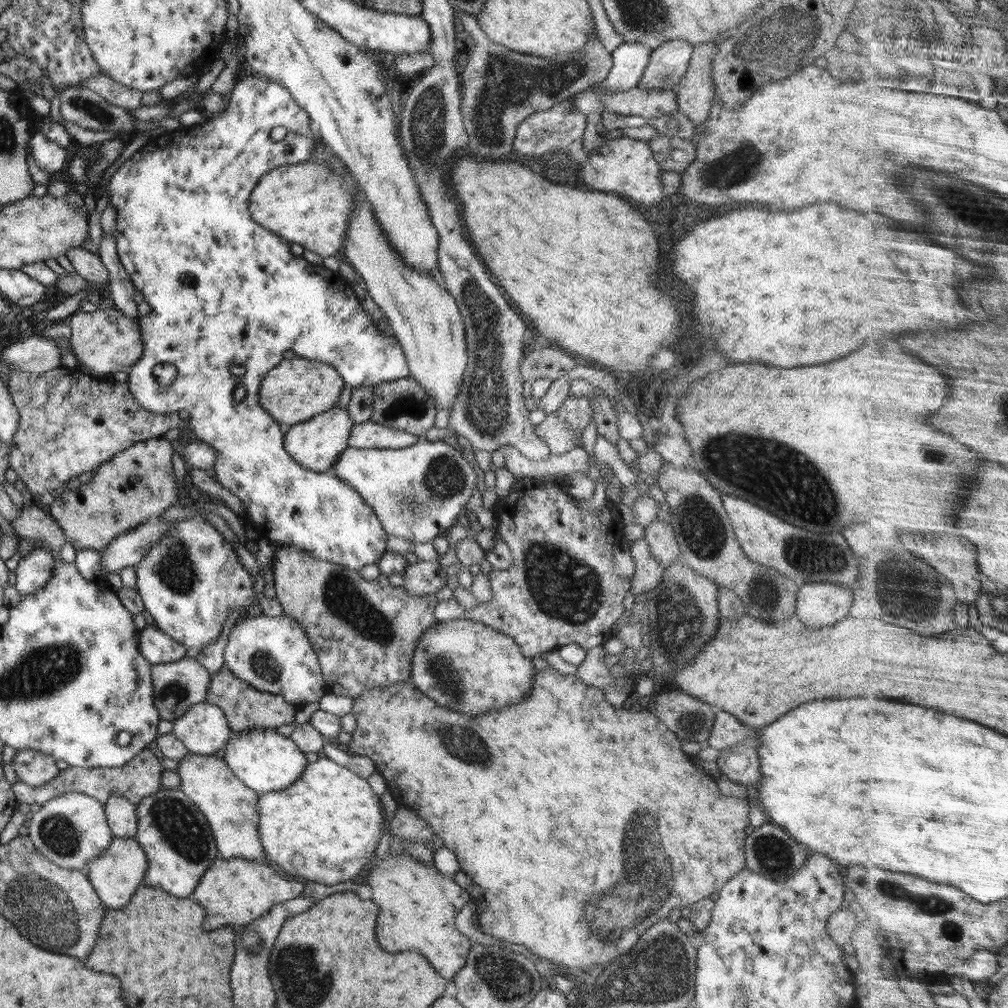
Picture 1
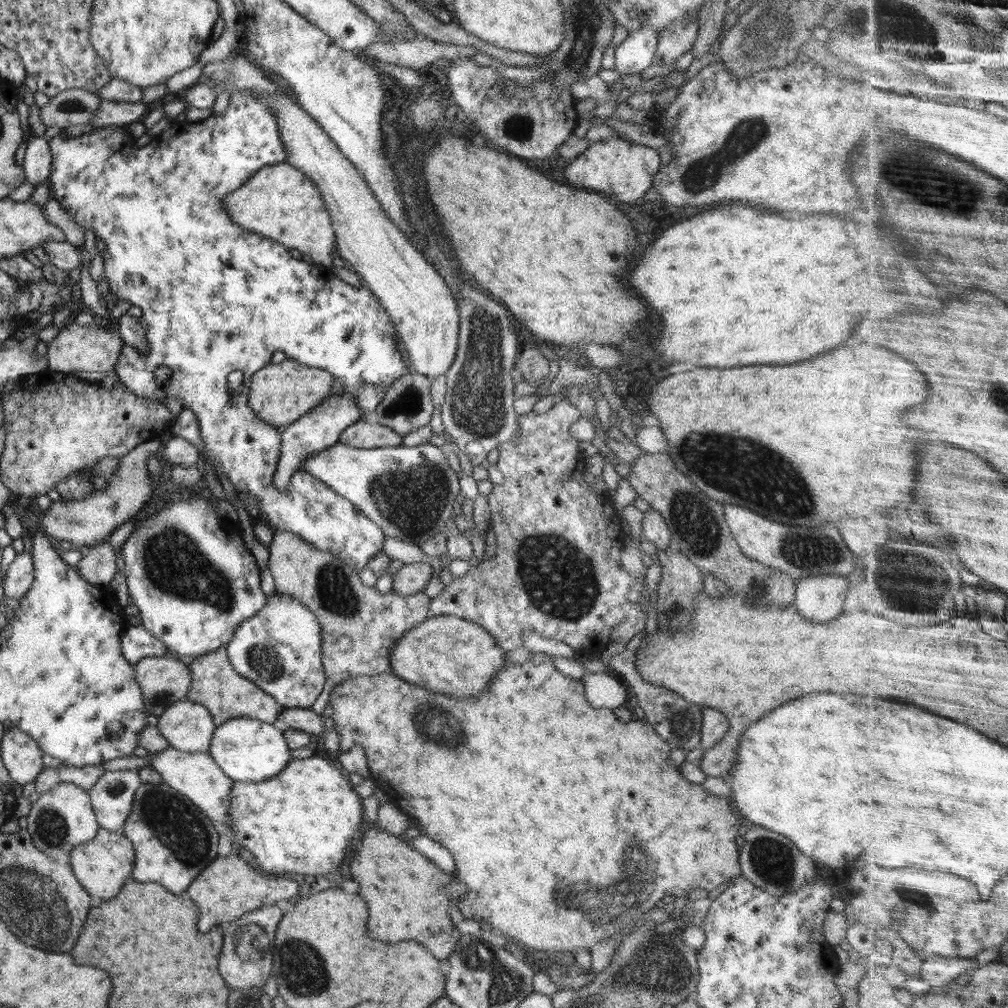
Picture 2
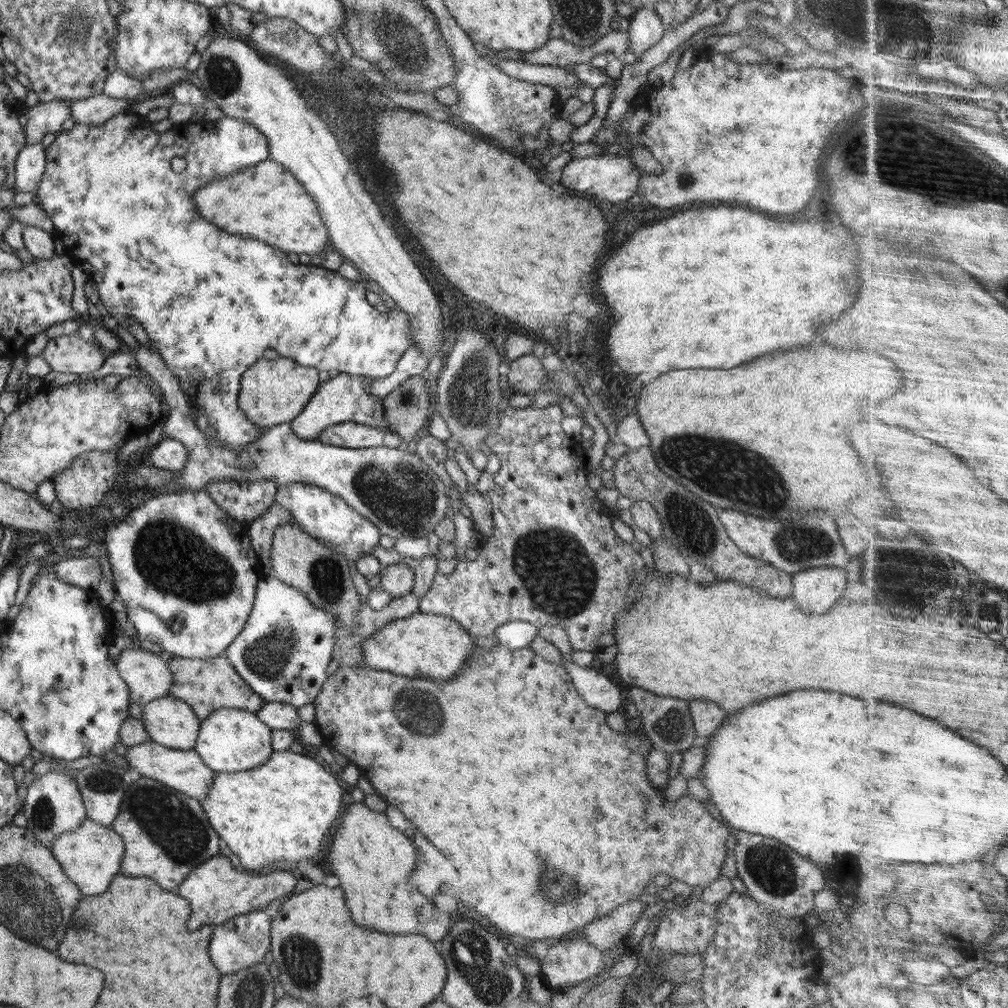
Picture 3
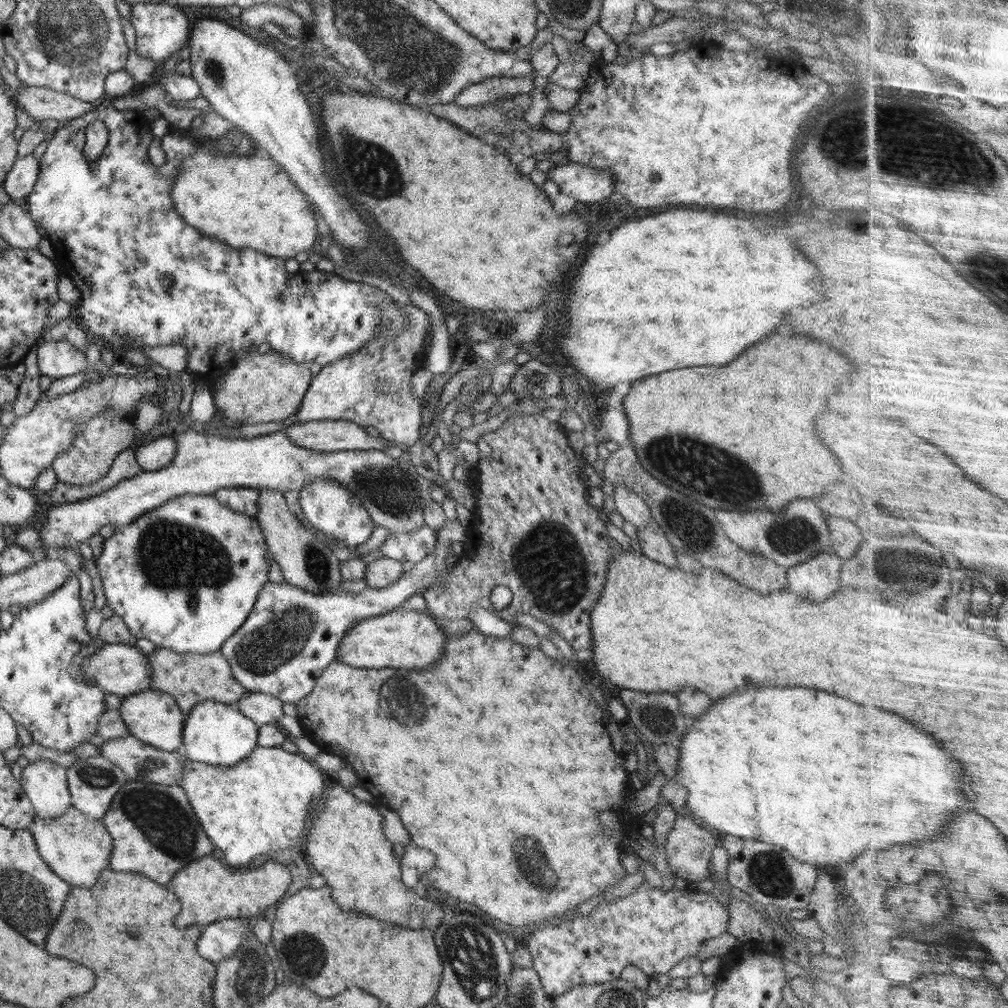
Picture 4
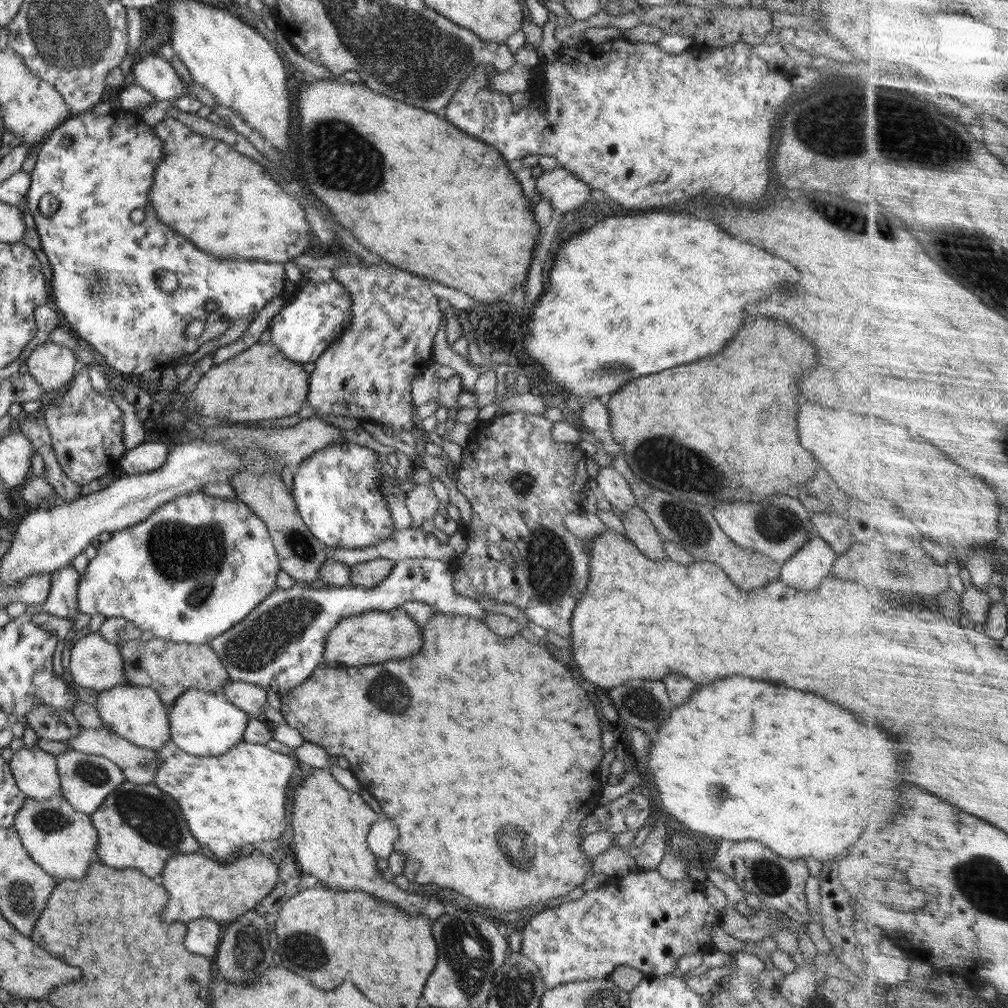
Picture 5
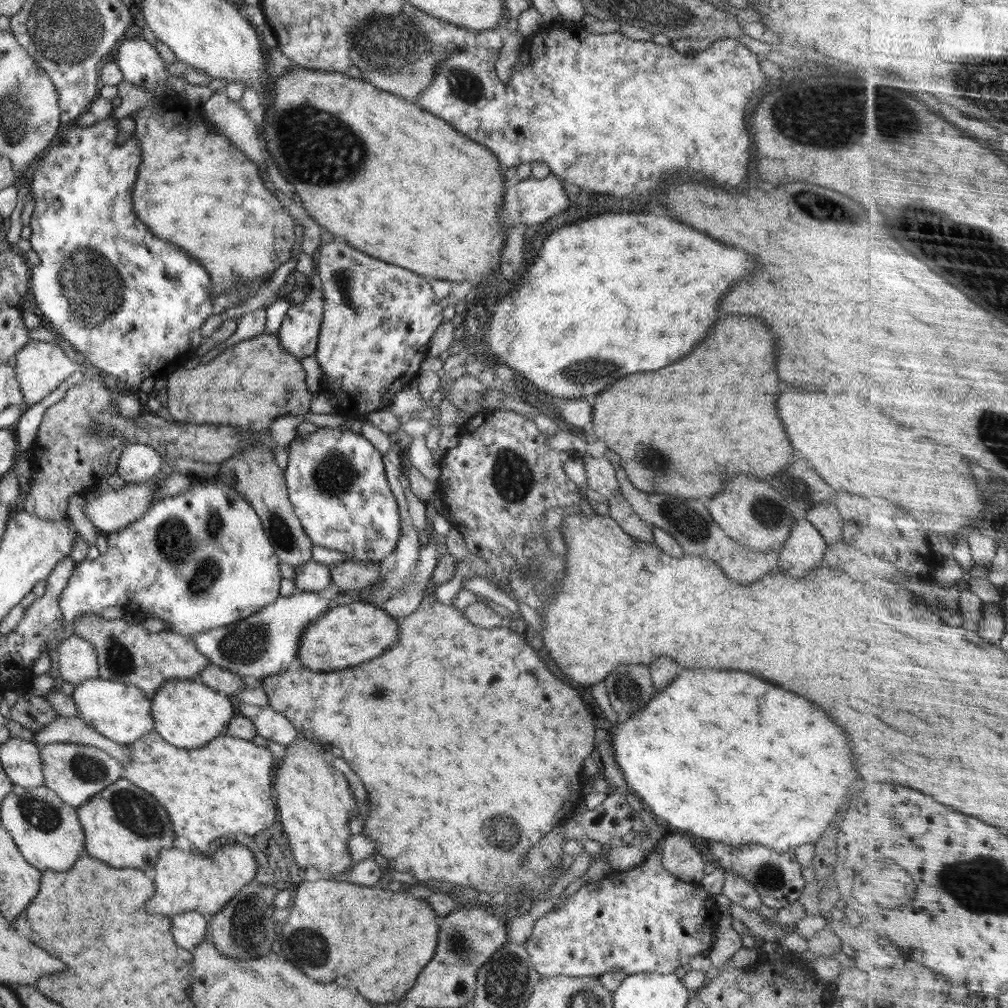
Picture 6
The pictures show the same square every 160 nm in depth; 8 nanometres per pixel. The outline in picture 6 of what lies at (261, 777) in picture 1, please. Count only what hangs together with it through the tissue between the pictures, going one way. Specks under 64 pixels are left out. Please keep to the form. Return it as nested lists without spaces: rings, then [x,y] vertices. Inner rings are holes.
[[[200,680],[164,681],[151,698],[155,731],[172,746],[200,748],[222,734],[232,717],[238,713],[233,698],[216,692]]]

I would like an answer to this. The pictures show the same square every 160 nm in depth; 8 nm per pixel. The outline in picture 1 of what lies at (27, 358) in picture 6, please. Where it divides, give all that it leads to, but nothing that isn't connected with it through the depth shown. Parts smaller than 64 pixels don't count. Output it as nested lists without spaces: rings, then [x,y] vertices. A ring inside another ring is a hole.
[[[96,309],[94,312],[75,312],[68,318],[71,328],[70,344],[73,354],[80,362],[80,367],[88,368],[97,373],[110,375],[115,372],[124,372],[139,360],[144,350],[140,334],[139,316],[126,316],[121,310]]]

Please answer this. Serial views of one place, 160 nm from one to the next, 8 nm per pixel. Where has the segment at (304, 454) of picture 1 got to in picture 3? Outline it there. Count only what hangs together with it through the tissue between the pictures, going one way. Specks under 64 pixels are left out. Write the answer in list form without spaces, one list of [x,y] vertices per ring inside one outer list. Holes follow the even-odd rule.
[[[345,372],[332,373],[329,380],[318,385],[316,392],[310,397],[308,404],[305,404],[302,412],[291,420],[292,432],[304,440],[317,440],[317,436],[325,428],[340,423],[358,423],[389,430],[383,409],[383,399],[376,398],[369,393],[367,379],[365,376]],[[213,480],[205,491],[228,516],[248,525],[275,501],[278,489],[273,480]]]

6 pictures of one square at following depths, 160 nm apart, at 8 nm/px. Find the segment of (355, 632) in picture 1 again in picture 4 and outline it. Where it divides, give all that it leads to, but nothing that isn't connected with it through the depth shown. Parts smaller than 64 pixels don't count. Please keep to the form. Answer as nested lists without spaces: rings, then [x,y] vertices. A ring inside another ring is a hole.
[[[260,489],[257,498],[256,520],[262,529],[269,552],[274,556],[278,570],[282,571],[285,582],[314,594],[336,594],[340,582],[344,581],[340,561],[333,552],[306,529],[294,515],[285,501],[283,493],[272,489]]]

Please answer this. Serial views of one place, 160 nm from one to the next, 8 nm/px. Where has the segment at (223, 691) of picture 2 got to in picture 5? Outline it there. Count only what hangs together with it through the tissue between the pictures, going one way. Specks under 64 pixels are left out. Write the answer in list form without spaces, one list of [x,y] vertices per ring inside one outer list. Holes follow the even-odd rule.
[[[138,637],[116,645],[124,661],[124,676],[127,682],[153,688],[161,703],[168,707],[174,704],[177,696],[189,688],[213,693],[223,692],[223,686],[230,680],[209,643],[175,643],[154,638],[144,641]]]

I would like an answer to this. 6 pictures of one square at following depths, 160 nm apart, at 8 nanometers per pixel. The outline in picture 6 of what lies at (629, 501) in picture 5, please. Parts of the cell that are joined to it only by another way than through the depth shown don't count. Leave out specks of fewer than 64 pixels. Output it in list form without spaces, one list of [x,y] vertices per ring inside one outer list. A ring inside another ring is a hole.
[[[584,455],[583,463],[589,488],[608,499],[616,493],[620,493],[614,465],[608,462],[606,458],[592,458],[589,455],[587,458]]]

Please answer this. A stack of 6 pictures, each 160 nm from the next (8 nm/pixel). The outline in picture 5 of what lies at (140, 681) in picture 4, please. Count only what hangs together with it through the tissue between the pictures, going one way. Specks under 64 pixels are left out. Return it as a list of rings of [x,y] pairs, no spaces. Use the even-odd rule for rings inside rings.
[[[98,631],[84,632],[74,640],[70,654],[70,674],[73,676],[73,683],[98,692],[129,684],[124,676],[124,661],[117,645],[108,642]]]

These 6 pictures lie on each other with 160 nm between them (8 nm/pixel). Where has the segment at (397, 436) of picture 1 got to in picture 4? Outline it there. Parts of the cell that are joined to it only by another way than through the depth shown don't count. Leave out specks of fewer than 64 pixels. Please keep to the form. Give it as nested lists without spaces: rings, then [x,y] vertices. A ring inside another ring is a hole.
[[[311,420],[294,423],[285,435],[296,445],[314,452],[338,452],[348,450],[384,450],[396,446],[395,442],[376,438],[366,433],[359,424],[341,420]]]

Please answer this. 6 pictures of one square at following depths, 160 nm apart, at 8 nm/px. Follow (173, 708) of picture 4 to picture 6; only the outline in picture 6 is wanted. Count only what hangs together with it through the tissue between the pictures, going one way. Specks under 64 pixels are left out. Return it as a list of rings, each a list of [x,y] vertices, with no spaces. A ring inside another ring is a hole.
[[[100,677],[76,683],[71,695],[77,706],[77,717],[91,726],[102,736],[129,745],[141,736],[155,730],[152,718],[151,700],[140,688],[115,680],[104,680]]]

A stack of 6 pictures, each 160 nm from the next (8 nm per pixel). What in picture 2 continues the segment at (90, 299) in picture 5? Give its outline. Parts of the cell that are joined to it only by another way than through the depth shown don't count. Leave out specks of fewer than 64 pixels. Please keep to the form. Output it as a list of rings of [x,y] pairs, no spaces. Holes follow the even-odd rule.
[[[238,92],[230,96],[229,105],[226,112],[222,115],[212,114],[206,120],[200,122],[174,121],[164,129],[159,135],[152,136],[142,142],[132,138],[126,133],[126,128],[121,126],[104,127],[97,131],[82,134],[77,137],[69,137],[60,142],[60,135],[54,136],[48,141],[49,149],[51,150],[52,162],[51,173],[48,181],[51,190],[50,198],[56,199],[62,208],[65,208],[71,214],[76,224],[79,224],[85,230],[92,229],[95,234],[95,240],[102,240],[105,246],[103,252],[104,276],[106,282],[110,284],[108,288],[110,292],[118,298],[118,300],[128,300],[130,304],[138,306],[142,309],[140,317],[142,329],[144,329],[146,340],[148,341],[148,354],[142,354],[133,346],[123,345],[120,350],[120,355],[115,364],[114,372],[118,381],[122,383],[128,390],[136,393],[136,396],[155,400],[156,402],[164,402],[167,396],[177,398],[182,402],[182,406],[192,410],[198,417],[199,429],[202,442],[204,443],[207,459],[213,466],[214,472],[218,476],[225,476],[232,482],[234,488],[243,493],[252,495],[258,503],[260,514],[257,519],[264,519],[274,532],[292,532],[292,535],[298,536],[304,540],[306,544],[316,548],[320,552],[328,552],[332,556],[336,556],[338,560],[342,560],[350,569],[359,573],[368,562],[383,553],[385,537],[380,529],[372,520],[364,516],[359,511],[357,506],[346,500],[343,496],[336,494],[331,488],[328,488],[321,480],[314,478],[311,474],[298,470],[291,477],[291,483],[285,491],[281,491],[273,485],[272,477],[275,470],[278,468],[277,462],[281,455],[281,429],[260,420],[254,414],[247,401],[249,395],[249,384],[252,375],[261,368],[264,368],[268,363],[272,354],[276,350],[284,352],[290,359],[298,361],[300,364],[305,364],[309,367],[321,368],[326,372],[338,378],[345,387],[346,391],[354,397],[365,384],[377,384],[387,388],[396,379],[402,375],[408,374],[406,364],[402,361],[402,354],[396,349],[396,334],[394,324],[390,322],[389,314],[380,304],[378,297],[366,286],[354,287],[345,281],[342,281],[333,270],[316,263],[309,265],[302,259],[294,259],[289,253],[289,249],[283,244],[276,242],[270,238],[266,238],[261,234],[252,232],[242,228],[239,224],[232,222],[229,214],[222,206],[223,198],[230,192],[236,192],[240,186],[250,178],[256,171],[262,167],[285,162],[285,152],[282,139],[280,138],[278,128],[278,117],[276,113],[268,107],[263,98],[259,98],[251,92]],[[161,366],[167,366],[171,370],[171,378],[168,384],[164,384],[163,389],[156,390],[156,380],[154,380],[154,371]],[[234,370],[243,372],[243,380],[241,383],[242,394],[234,395],[230,392],[226,376]]]

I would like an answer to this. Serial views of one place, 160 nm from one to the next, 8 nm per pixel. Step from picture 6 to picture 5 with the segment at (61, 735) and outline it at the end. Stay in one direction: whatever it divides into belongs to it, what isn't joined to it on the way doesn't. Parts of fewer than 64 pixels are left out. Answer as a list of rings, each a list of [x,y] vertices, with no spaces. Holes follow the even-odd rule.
[[[107,727],[83,728],[75,737],[70,737],[67,743],[72,750],[104,756],[104,758],[111,760],[122,769],[126,781],[143,785],[152,783],[154,780],[157,771],[157,751],[136,746]]]

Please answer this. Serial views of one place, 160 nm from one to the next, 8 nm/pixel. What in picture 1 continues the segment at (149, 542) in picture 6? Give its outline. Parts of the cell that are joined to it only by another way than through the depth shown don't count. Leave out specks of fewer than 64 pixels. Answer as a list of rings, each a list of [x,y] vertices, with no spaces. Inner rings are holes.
[[[192,517],[176,522],[168,536],[152,544],[146,558],[135,566],[136,591],[142,597],[146,612],[150,612],[158,630],[188,649],[204,648],[217,640],[228,615],[240,608],[248,609],[249,606],[259,603],[262,614],[266,616],[284,615],[280,603],[266,598],[263,593],[254,592],[253,576],[240,564],[236,550],[206,519]]]

